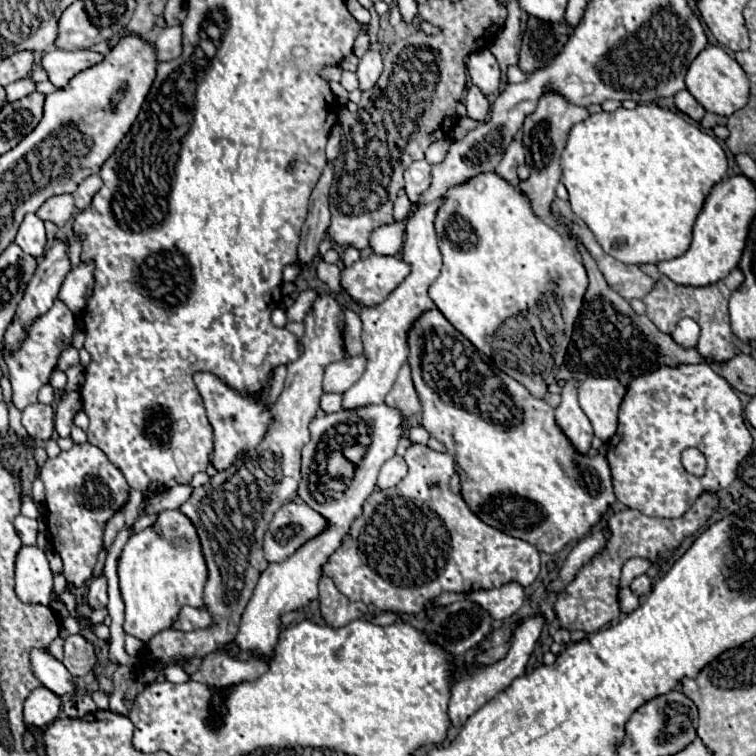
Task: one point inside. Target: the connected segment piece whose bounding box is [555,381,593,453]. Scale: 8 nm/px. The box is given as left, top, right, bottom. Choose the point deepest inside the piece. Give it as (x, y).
(570, 416)

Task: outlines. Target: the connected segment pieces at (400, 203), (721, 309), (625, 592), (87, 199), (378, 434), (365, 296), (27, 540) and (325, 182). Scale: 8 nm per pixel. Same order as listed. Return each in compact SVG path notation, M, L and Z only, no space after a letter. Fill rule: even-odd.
M401 191L401 197L397 197L395 201L395 219L403 221L409 215L409 211L411 211L411 201L407 199L405 191Z
M731 271L723 281L707 285L707 287L681 287L673 285L667 277L661 277L653 291L643 299L647 305L647 317L663 331L663 333L673 333L675 329L675 315L677 317L691 317L699 323L701 335L699 335L699 353L705 359L711 361L727 361L729 357L735 355L735 347L731 343L731 325L729 325L729 311L727 311L727 299L733 289L737 289L743 281L743 275L739 277L737 271Z
M627 587L619 591L619 605L623 609L623 613L627 613L625 609L635 609L639 605L639 597L635 597L635 593Z
M89 175L87 179L83 179L83 181L79 183L79 187L75 189L75 193L73 193L75 207L77 207L77 209L89 207L93 195L95 195L99 189L101 189L101 177L99 177L99 175Z
M385 403L379 405L367 405L361 409L349 409L349 411L337 411L331 415L323 415L323 417L315 417L309 425L311 431L311 447L309 443L303 447L303 463L301 463L301 483L299 483L299 497L311 507L315 509L321 517L325 517L327 527L315 535L313 539L309 539L307 543L303 543L287 561L283 563L269 563L269 567L261 573L261 579L253 591L253 597L241 617L241 627L239 633L235 637L235 643L241 647L241 651L249 649L253 653L261 653L261 655L273 655L275 643L277 643L277 633L281 629L279 617L283 613L289 611L297 611L299 607L307 605L309 601L313 601L319 591L319 579L323 577L323 565L329 561L329 557L341 547L345 535L349 535L351 523L361 515L363 511L363 503L365 499L373 493L375 485L377 485L377 475L381 465L391 459L395 455L399 437L403 437L403 433L407 431L407 421L403 419L403 413L395 407L389 407ZM345 423L345 425L367 425L369 427L369 445L367 451L363 455L363 459L359 461L359 465L355 467L353 473L353 481L349 481L347 489L337 489L335 483L321 483L321 489L315 493L309 487L309 471L311 471L311 461L315 457L317 445L321 441L321 435L331 431L335 425Z
M369 255L365 259L355 261L351 267L343 267L343 271L341 271L341 285L343 285L345 293L357 305L361 305L361 307L377 307L407 277L407 273L409 273L409 265L405 265L405 261L401 261L399 257Z
M19 515L15 519L15 529L17 529L23 545L37 545L37 521L35 519Z
M327 161L313 193L309 199L309 215L301 229L301 245L305 251L299 251L297 261L301 267L309 267L319 255L319 243L329 229L329 189L333 183L333 161Z

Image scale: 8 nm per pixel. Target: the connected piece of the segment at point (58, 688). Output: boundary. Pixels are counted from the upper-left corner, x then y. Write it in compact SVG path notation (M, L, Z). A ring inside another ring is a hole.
M41 647L31 649L31 669L35 677L41 681L41 685L51 689L53 693L67 695L75 691L73 675L47 649L41 649Z

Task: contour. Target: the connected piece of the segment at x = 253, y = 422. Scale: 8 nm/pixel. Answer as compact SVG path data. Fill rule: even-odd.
M197 371L193 373L193 381L197 385L197 391L203 399L203 405L207 409L207 419L213 427L213 453L211 453L211 465L217 471L225 471L233 461L237 459L239 453L249 453L253 451L263 437L267 435L271 423L273 423L273 411L267 407L269 399L269 389L257 395L249 393L239 393L233 387L225 385L217 375L211 371Z

